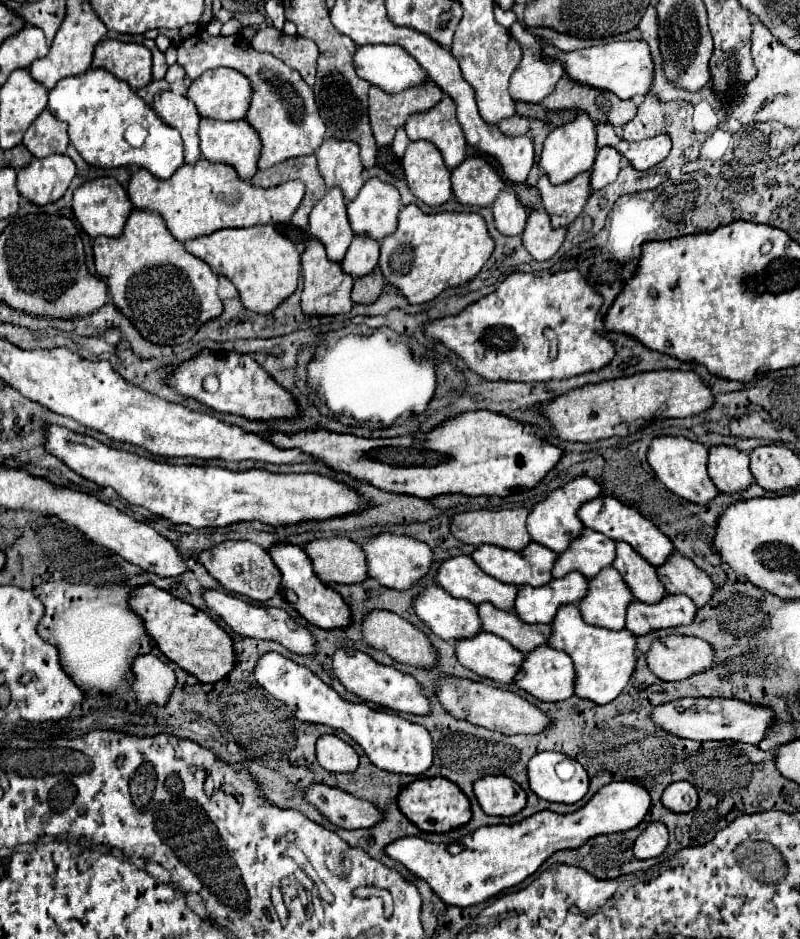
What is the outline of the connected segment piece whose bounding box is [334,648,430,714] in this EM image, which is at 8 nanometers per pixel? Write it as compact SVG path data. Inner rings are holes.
M340 648L334 654L334 674L338 680L346 686L346 690L354 692L366 702L380 704L394 712L412 712L412 714L426 714L430 712L430 698L422 692L422 686L418 680L410 674L404 674L396 670L394 666L378 664L368 654L356 650L356 648Z

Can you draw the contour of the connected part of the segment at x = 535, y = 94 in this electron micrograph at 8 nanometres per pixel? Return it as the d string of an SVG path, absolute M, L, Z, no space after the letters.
M520 22L510 26L510 34L522 48L522 60L510 76L510 96L514 102L542 102L562 78L564 68L556 62L542 60L542 40L532 36Z

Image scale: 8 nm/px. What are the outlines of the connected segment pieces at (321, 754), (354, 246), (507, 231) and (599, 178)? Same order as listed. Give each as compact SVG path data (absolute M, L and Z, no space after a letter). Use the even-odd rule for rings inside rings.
M324 734L318 738L316 756L320 766L328 772L354 772L358 768L356 750L334 734Z
M354 236L344 260L342 268L348 272L352 278L366 276L372 272L378 264L378 252L380 252L380 242L372 240L368 236Z
M510 190L500 192L500 196L492 204L492 212L494 212L494 222L496 222L496 228L500 234L516 236L516 234L524 232L528 214L526 214L524 206L518 202L514 192L510 192Z
M610 146L598 150L596 162L594 162L592 172L590 172L590 188L592 190L600 190L616 180L618 170L620 170L620 158L622 156Z

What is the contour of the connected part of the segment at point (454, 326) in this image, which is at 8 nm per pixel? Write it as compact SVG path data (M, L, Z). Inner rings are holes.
M564 270L548 276L534 276L526 272L510 274L498 290L484 296L482 300L470 304L456 316L446 316L442 320L430 322L426 326L426 336L440 340L444 346L452 348L470 370L486 380L512 380L512 382L548 382L572 378L584 372L594 372L608 366L616 354L614 344L594 330L594 320L602 308L604 298L594 290L578 270ZM544 328L552 328L558 336L558 356L550 358L550 342L544 336Z

